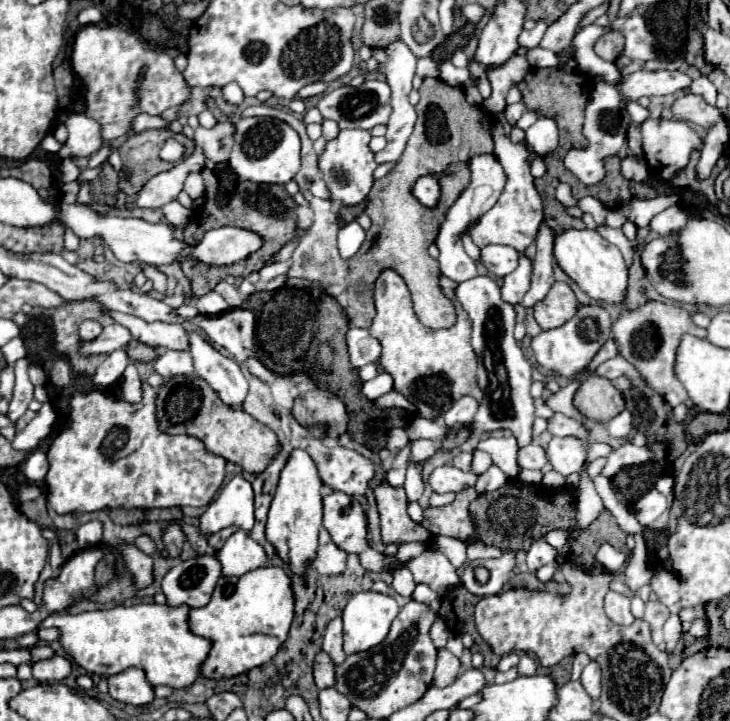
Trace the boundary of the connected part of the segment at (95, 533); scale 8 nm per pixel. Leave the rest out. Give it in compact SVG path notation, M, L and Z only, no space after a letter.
M100 522L82 524L74 534L76 534L76 540L78 540L80 550L92 548L92 546L96 546L96 544L102 542L102 524Z

